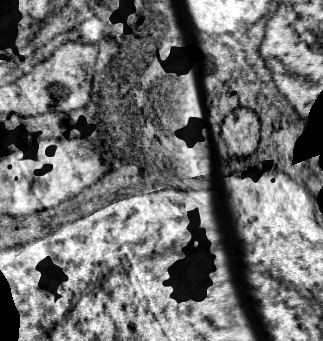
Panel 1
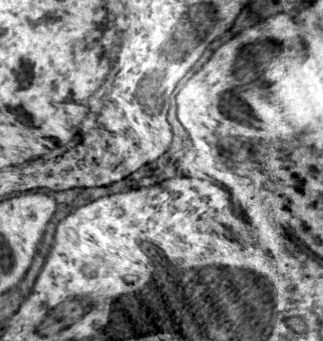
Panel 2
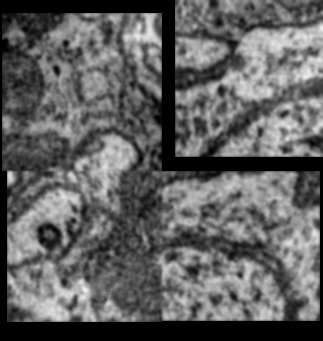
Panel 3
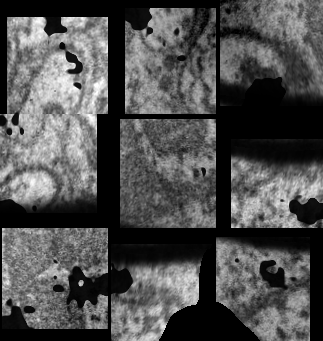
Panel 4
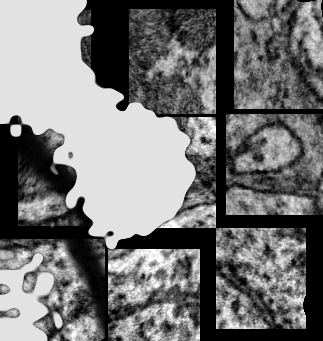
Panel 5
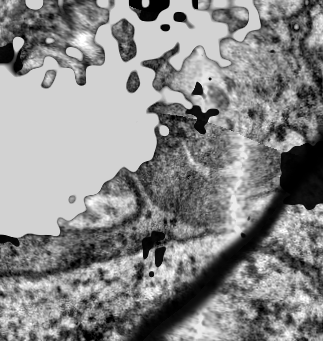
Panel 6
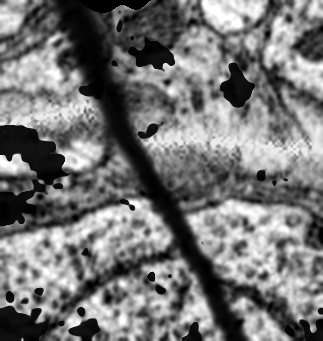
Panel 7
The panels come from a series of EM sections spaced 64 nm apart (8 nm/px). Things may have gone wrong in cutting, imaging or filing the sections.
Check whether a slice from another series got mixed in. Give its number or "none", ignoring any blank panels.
2

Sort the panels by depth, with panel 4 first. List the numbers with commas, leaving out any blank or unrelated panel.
4, 3, 5, 7, 6, 1

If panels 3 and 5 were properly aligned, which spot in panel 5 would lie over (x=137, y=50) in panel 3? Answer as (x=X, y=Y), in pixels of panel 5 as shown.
(x=298, y=53)

